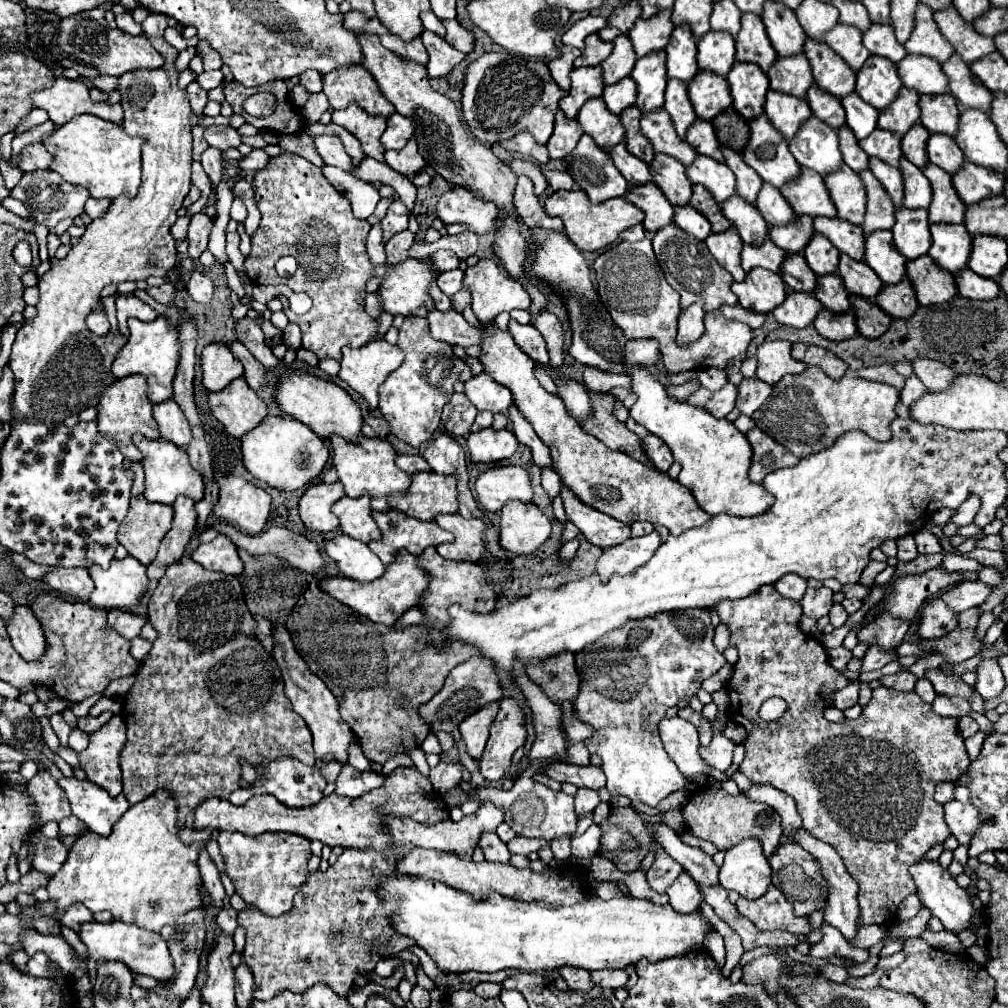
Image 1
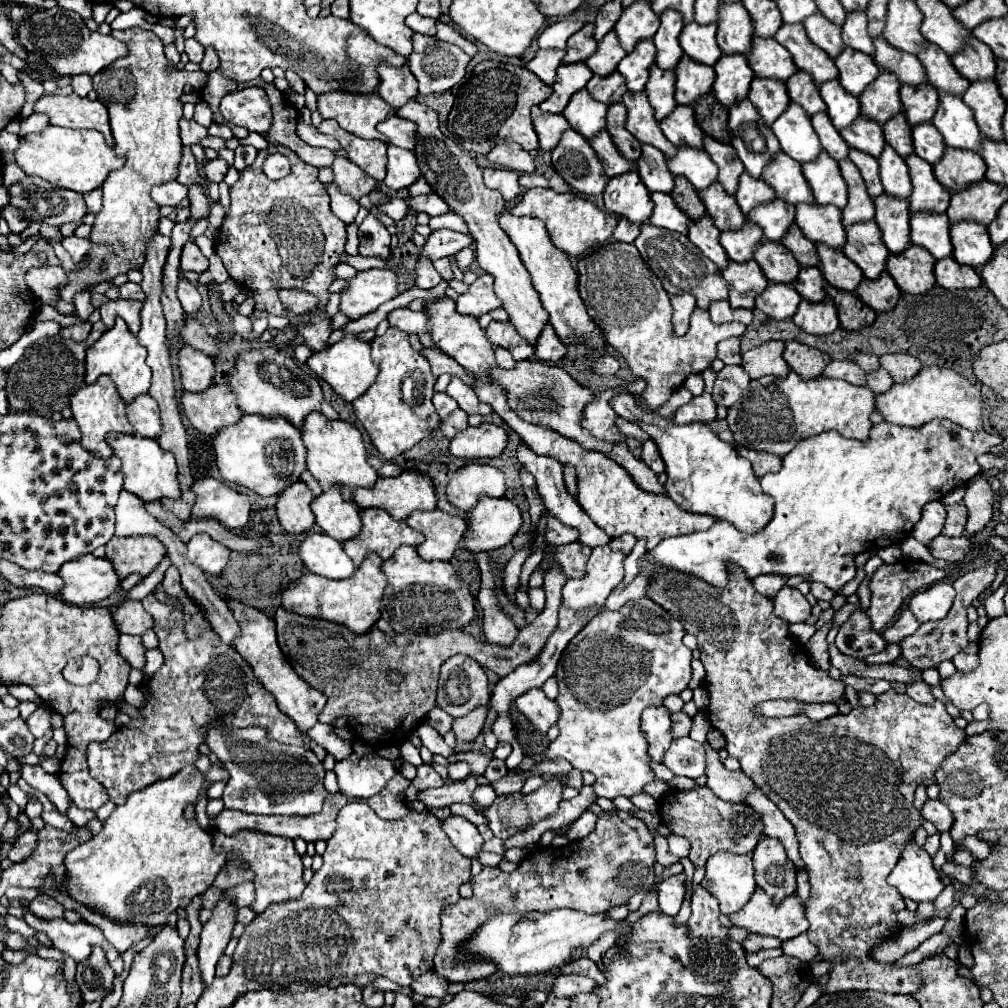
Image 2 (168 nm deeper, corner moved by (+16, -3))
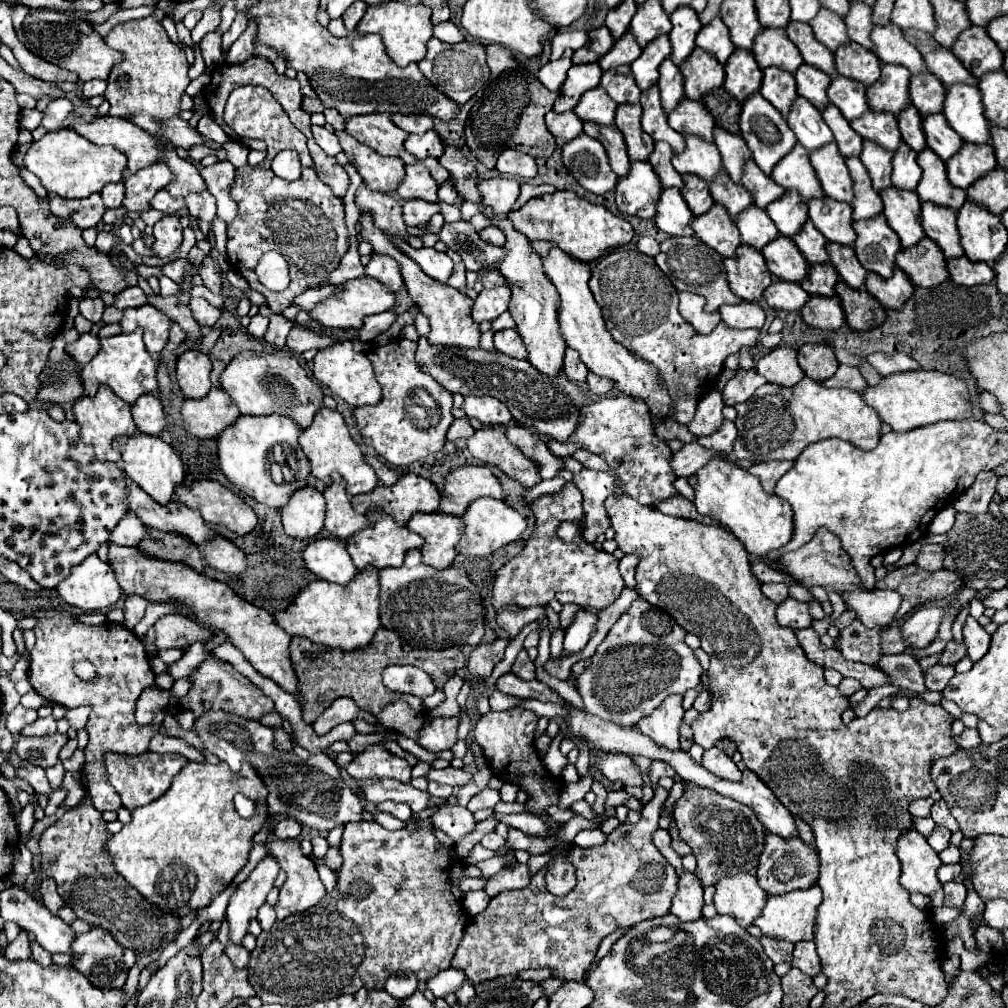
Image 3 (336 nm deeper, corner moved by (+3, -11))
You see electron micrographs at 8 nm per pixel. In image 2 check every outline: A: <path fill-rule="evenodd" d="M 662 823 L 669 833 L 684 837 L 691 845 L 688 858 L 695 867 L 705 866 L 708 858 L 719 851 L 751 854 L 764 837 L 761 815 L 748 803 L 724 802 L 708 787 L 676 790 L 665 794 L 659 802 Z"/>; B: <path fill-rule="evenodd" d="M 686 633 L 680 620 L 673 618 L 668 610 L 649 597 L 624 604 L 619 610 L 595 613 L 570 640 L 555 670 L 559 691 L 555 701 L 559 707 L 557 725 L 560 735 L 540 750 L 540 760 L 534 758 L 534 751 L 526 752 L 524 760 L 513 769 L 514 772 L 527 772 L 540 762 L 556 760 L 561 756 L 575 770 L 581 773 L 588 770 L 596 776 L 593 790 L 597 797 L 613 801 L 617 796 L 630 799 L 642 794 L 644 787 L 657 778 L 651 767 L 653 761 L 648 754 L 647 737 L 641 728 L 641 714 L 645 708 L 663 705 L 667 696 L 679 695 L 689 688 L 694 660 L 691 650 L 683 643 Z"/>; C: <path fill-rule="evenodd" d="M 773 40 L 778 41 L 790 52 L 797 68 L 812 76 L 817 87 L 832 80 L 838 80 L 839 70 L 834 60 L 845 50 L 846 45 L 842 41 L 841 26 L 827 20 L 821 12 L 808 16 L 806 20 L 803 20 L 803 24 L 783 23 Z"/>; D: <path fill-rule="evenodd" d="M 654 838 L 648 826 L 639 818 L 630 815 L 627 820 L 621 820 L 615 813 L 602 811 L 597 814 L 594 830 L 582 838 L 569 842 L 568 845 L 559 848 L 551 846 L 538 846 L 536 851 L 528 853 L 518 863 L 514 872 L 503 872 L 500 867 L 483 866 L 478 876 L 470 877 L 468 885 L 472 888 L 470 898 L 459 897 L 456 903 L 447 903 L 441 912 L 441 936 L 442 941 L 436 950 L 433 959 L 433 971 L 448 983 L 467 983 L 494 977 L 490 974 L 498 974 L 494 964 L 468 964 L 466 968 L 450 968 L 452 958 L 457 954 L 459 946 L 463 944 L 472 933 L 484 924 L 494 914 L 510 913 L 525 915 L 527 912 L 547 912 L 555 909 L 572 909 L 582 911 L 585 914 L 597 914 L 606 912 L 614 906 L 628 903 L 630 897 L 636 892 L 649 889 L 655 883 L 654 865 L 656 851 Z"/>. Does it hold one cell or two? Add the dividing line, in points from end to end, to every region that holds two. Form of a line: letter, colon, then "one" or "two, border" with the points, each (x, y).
A: one
B: one
C: two, border (803, 24), (807, 37), (833, 60)
D: one

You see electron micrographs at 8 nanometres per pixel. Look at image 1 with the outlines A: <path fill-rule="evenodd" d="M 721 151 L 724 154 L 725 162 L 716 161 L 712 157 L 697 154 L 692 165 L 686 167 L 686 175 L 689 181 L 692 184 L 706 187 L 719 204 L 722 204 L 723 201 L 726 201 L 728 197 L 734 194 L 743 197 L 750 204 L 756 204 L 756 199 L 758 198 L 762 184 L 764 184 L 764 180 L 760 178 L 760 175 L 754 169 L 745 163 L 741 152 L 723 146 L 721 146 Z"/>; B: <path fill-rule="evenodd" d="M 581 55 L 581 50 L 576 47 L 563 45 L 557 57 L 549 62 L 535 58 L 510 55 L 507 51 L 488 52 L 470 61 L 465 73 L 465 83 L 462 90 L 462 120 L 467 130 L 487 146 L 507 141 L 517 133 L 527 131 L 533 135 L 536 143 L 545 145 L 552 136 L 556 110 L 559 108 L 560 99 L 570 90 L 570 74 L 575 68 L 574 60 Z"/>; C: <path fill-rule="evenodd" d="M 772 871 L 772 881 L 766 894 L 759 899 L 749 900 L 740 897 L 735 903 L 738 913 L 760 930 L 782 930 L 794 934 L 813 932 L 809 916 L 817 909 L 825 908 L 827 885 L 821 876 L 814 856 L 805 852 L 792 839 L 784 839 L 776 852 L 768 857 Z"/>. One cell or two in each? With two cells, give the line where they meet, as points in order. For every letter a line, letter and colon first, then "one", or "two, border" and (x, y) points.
A: two, border (725, 161), (725, 164), (734, 175), (736, 193)
B: two, border (547, 62), (551, 78), (567, 91)
C: two, border (771, 884), (791, 902), (793, 911), (797, 915), (808, 916)

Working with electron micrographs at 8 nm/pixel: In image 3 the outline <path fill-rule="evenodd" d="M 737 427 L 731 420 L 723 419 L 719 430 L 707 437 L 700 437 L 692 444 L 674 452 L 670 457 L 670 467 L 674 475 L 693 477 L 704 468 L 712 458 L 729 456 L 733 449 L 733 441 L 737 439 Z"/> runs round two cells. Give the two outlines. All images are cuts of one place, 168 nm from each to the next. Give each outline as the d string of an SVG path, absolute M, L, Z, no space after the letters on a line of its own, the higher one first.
M723 419L719 430L707 437L698 438L697 443L709 450L729 456L733 449L733 441L737 439L736 432L737 427L735 427L734 422Z
M695 441L692 444L685 444L678 452L674 452L673 457L670 457L670 467L674 475L689 478L716 457L724 457L724 454L700 446Z

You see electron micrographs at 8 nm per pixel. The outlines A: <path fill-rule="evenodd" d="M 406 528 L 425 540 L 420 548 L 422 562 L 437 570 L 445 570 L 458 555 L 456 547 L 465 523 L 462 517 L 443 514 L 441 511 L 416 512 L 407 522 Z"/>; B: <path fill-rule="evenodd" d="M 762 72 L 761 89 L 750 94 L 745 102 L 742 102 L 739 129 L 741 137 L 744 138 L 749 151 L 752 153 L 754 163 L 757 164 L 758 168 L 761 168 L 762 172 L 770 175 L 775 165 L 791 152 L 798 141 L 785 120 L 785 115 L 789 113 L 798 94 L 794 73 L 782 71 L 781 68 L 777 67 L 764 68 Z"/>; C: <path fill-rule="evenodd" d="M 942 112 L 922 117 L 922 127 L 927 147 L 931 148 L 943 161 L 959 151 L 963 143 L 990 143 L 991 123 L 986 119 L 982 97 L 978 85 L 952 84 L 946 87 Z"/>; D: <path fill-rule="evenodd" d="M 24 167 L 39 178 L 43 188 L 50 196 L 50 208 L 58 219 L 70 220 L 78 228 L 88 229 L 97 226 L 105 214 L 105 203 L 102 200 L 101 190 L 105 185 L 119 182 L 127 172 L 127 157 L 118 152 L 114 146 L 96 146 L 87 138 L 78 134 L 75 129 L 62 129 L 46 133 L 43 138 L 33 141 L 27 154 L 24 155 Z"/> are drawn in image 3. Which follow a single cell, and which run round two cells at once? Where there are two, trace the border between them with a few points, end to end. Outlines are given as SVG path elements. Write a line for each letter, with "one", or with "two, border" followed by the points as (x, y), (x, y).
A: one
B: two, border (758, 90), (771, 104), (784, 117)
C: two, border (942, 112), (948, 125), (964, 142)
D: two, border (100, 192), (94, 191), (89, 196), (81, 198), (60, 197), (58, 195), (50, 197)

